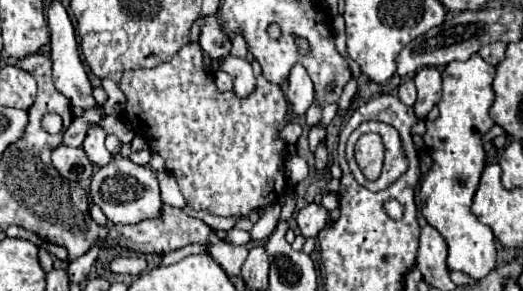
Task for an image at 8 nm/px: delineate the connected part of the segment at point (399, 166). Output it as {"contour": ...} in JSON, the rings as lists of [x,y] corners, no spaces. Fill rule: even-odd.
{"contour":[[[368,121],[361,124],[349,137],[345,149],[346,158],[357,179],[357,183],[361,183],[363,187],[367,187],[369,191],[383,191],[387,189],[391,183],[395,183],[405,171],[407,171],[407,155],[403,153],[403,143],[401,137],[397,133],[397,129],[393,129],[391,125],[383,122]],[[365,133],[377,133],[383,139],[385,145],[385,161],[383,161],[383,173],[377,181],[367,181],[361,169],[357,165],[354,156],[355,144],[358,139]]]}

